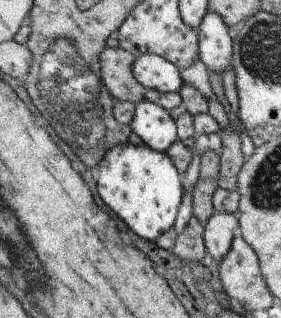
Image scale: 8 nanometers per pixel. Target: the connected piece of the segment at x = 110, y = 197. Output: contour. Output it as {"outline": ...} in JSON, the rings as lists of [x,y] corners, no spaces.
{"outline":[[[121,143],[111,147],[99,164],[99,192],[103,202],[119,214],[133,232],[154,241],[175,228],[184,195],[182,174],[167,152],[149,145]]]}

